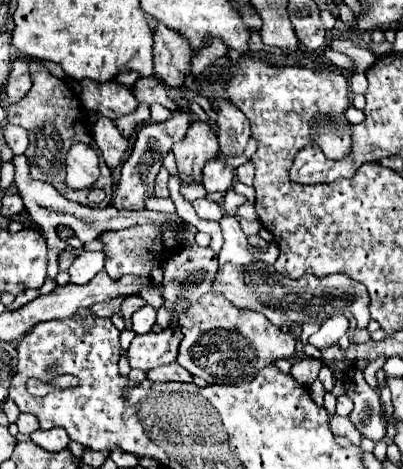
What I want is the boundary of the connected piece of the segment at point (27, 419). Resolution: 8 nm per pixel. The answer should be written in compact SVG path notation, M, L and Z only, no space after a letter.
M20 414L16 426L18 426L18 430L20 430L22 434L32 434L32 432L36 432L36 430L40 428L38 418L32 416L32 414Z

